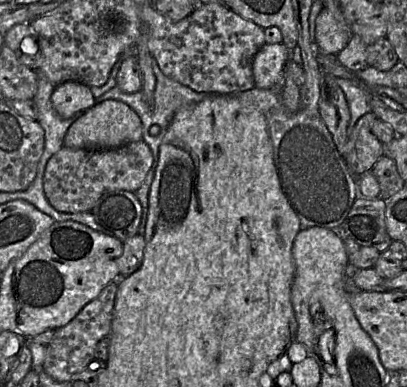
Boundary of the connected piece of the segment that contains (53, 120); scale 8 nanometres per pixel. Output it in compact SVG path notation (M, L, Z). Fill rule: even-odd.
M39 76L37 91L33 97L33 100L38 109L36 120L44 130L44 147L37 164L38 169L39 163L41 161L39 168L40 171L43 171L42 179L44 177L45 167L48 160L64 146L63 140L68 128L85 112L77 112L74 114L74 117L71 120L61 120L61 117L53 109L50 99L55 87L56 86L44 76Z

